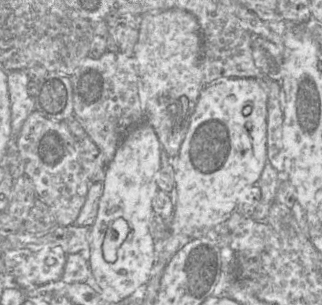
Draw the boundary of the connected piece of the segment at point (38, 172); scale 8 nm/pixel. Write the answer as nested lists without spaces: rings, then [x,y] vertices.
[[[33,111],[24,121],[16,140],[24,174],[31,180],[36,195],[52,211],[59,226],[74,224],[88,193],[90,184],[81,167],[75,139],[64,121],[54,121]]]

